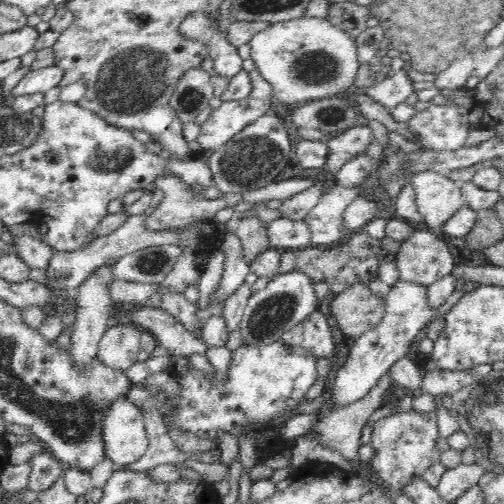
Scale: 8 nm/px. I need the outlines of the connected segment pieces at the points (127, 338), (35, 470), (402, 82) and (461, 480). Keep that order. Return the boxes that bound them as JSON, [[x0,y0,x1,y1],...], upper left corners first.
[[98,324,141,372],[26,449,64,492],[364,68,414,109],[436,463,486,503]]

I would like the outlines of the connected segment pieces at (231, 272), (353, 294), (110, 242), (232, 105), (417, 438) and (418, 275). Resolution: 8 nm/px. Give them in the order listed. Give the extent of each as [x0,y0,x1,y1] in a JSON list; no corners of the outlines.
[[211,231,251,306],[330,282,385,338],[46,188,198,290],[197,68,272,151],[369,408,441,493],[395,224,454,287]]

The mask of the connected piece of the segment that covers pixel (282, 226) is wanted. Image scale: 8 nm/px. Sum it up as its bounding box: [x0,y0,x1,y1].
[266,218,311,252]

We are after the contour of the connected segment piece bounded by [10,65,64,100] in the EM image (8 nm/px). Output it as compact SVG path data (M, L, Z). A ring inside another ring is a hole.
M58 65L46 66L29 71L10 92L10 100L25 94L45 93L58 86L64 76L64 69Z

